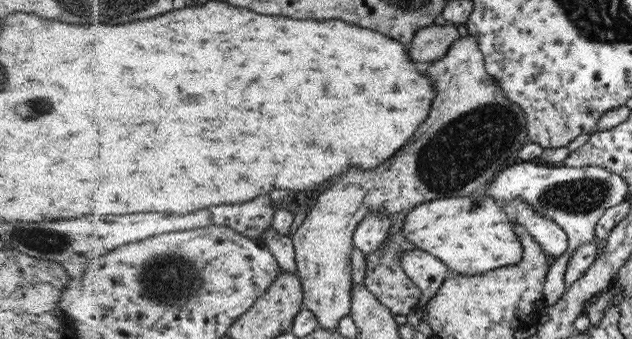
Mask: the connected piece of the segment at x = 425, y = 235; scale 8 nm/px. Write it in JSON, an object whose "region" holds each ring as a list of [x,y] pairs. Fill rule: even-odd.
{"region":[[[483,191],[418,204],[406,214],[401,231],[415,243],[415,248],[439,256],[451,270],[463,274],[478,275],[515,266],[522,260],[522,240],[513,222],[507,220],[499,202]]]}

